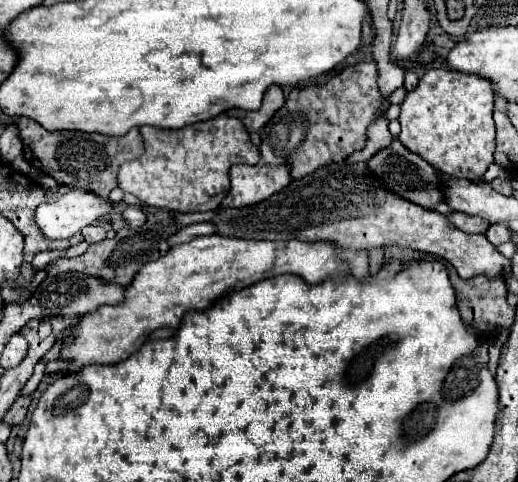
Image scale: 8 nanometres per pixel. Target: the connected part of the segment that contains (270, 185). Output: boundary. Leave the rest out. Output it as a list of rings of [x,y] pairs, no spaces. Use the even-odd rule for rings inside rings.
[[[233,165],[229,171],[231,189],[223,199],[221,207],[243,207],[265,201],[267,197],[279,193],[279,189],[287,187],[289,167],[285,165]]]

